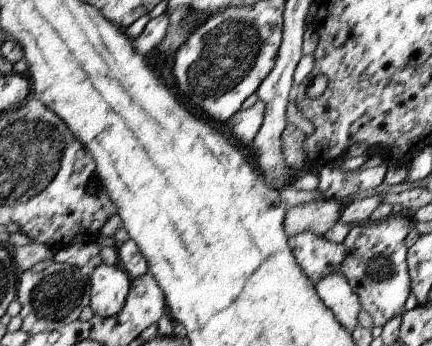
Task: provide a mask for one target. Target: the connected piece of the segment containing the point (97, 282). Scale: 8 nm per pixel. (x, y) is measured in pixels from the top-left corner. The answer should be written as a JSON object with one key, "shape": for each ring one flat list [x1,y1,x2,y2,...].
{"shape":[[98,265,89,278,90,302,94,315,110,318,123,309,132,279,118,265]]}

